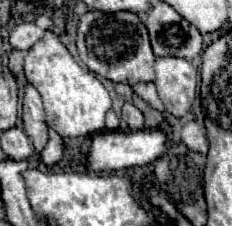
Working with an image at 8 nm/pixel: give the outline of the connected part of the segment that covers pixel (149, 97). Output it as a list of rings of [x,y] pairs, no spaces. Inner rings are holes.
[[[137,83],[137,85],[133,85],[133,89],[135,89],[135,93],[137,93],[149,107],[153,107],[153,109],[157,109],[157,111],[163,111],[163,103],[161,103],[161,99],[159,99],[153,83]]]

